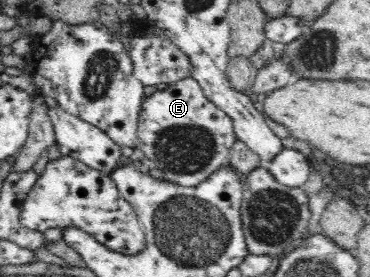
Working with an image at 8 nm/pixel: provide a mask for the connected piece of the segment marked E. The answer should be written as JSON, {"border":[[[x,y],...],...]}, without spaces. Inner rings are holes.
{"border":[[[191,76],[168,84],[163,90],[145,97],[141,102],[138,118],[138,144],[157,170],[163,173],[163,180],[185,187],[197,186],[220,166],[230,164],[230,148],[238,140],[232,120],[216,104],[205,96],[201,85]]]}

